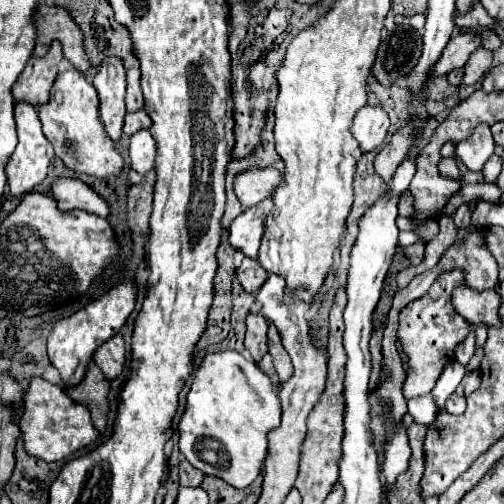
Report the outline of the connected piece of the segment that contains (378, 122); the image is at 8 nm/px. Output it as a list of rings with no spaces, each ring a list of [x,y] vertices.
[[[371,105],[363,107],[355,115],[351,125],[351,133],[359,141],[361,153],[375,151],[385,141],[387,129],[389,129],[387,113],[381,107],[371,107]]]

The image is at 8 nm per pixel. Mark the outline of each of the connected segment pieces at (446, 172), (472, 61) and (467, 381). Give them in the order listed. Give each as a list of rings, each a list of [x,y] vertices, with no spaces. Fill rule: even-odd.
[[[447,157],[447,159],[441,159],[439,163],[439,173],[447,179],[461,179],[459,175],[459,169],[457,169],[457,161],[453,157]]]
[[[479,47],[477,51],[471,53],[469,61],[465,63],[465,77],[463,77],[463,85],[475,85],[491,67],[493,61],[493,53],[485,47]]]
[[[471,371],[471,373],[465,373],[463,377],[463,387],[465,387],[465,395],[473,393],[473,391],[479,388],[479,381],[481,381],[481,373],[479,371]]]

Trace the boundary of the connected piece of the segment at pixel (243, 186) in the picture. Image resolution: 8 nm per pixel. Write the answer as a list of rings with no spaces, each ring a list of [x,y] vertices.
[[[273,167],[247,169],[237,173],[233,191],[243,207],[253,207],[255,203],[261,203],[265,197],[271,197],[271,191],[275,191],[281,179],[283,173]]]

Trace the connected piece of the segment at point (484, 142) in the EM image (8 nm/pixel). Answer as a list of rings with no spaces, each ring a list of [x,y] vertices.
[[[479,125],[469,139],[457,143],[455,153],[469,171],[481,171],[487,159],[493,155],[493,149],[495,149],[495,143],[491,139],[489,127]]]

